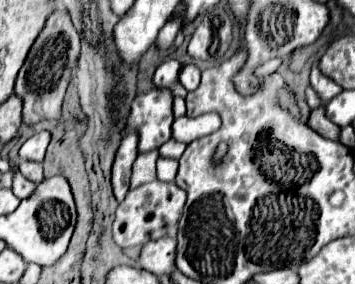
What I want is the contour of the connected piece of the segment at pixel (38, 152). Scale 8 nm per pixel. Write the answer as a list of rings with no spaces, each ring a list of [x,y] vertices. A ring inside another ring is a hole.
[[[37,132],[37,134],[33,134],[33,136],[21,146],[21,150],[19,150],[19,158],[21,158],[21,160],[43,162],[49,140],[51,140],[49,132]]]

